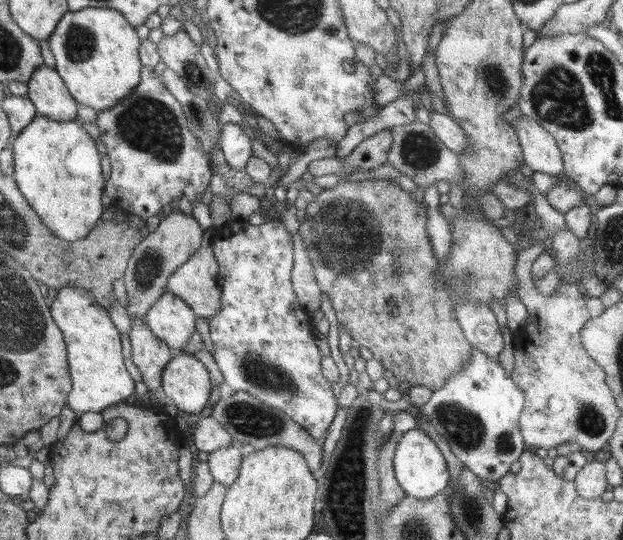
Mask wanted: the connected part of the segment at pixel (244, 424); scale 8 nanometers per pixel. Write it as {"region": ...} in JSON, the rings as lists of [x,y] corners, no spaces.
{"region":[[[244,391],[235,392],[232,396],[219,399],[210,416],[217,420],[239,444],[250,444],[254,450],[262,450],[267,446],[285,446],[302,454],[309,469],[314,472],[322,466],[323,443],[310,436],[310,433],[297,422],[294,422],[282,410],[264,404]]]}

